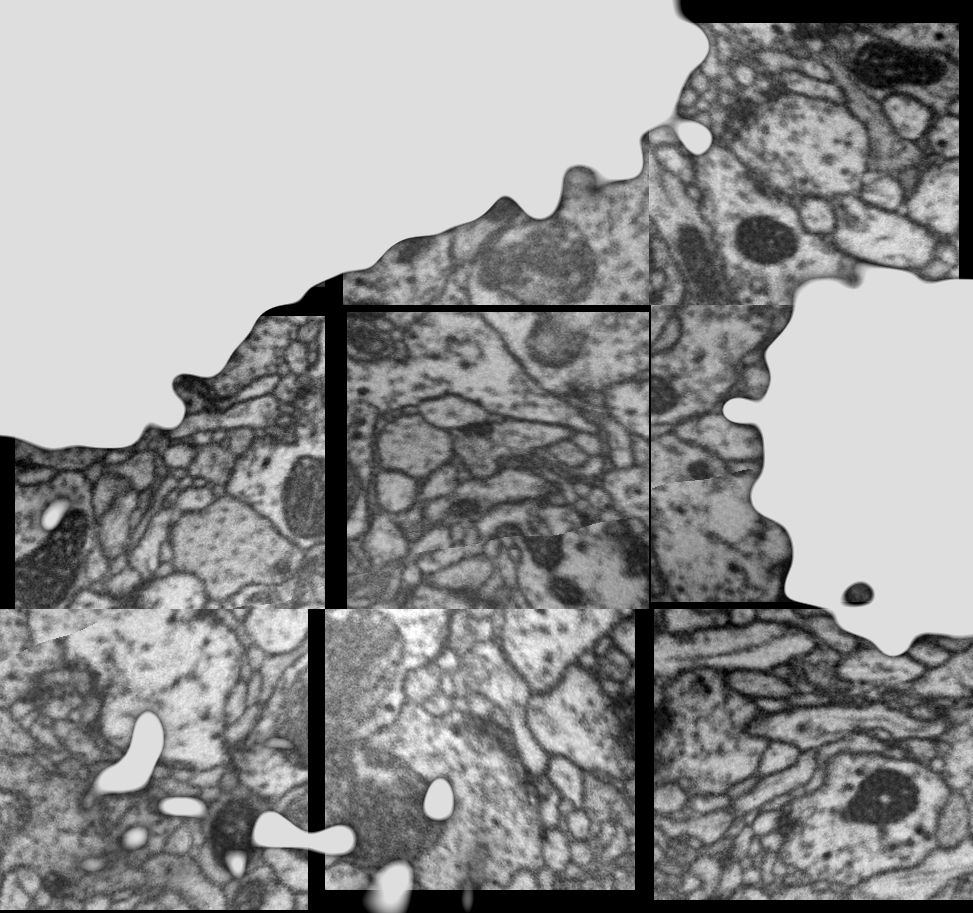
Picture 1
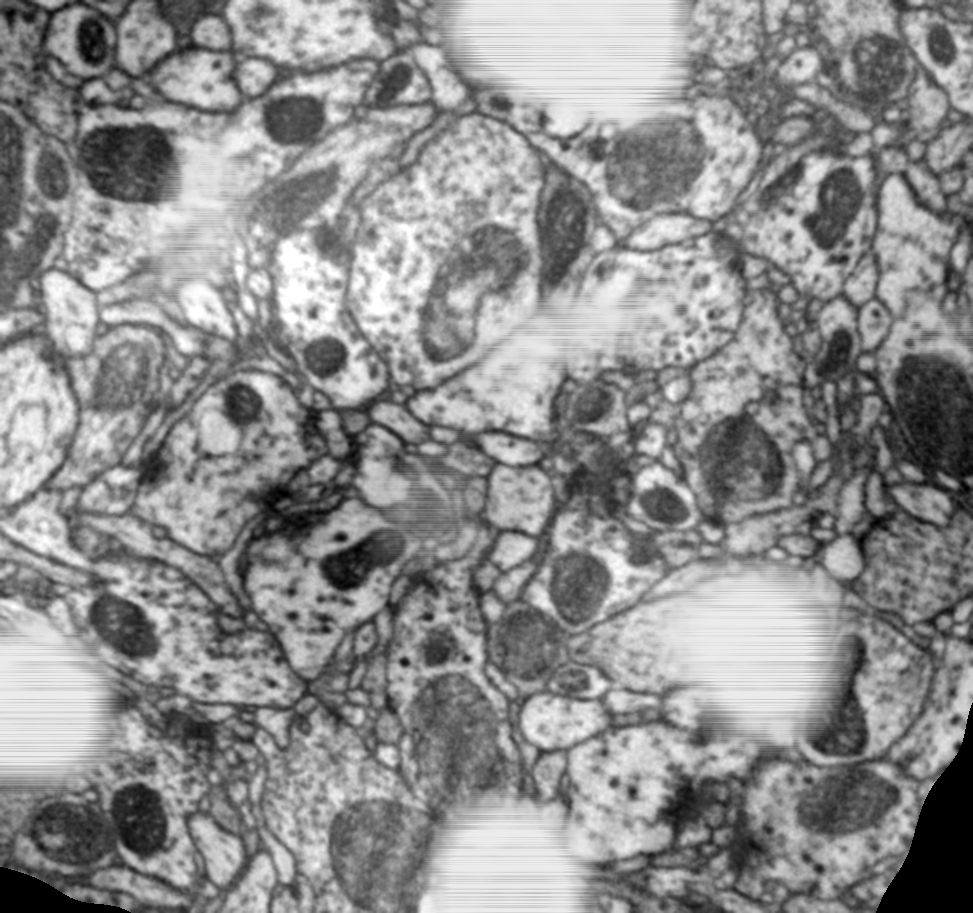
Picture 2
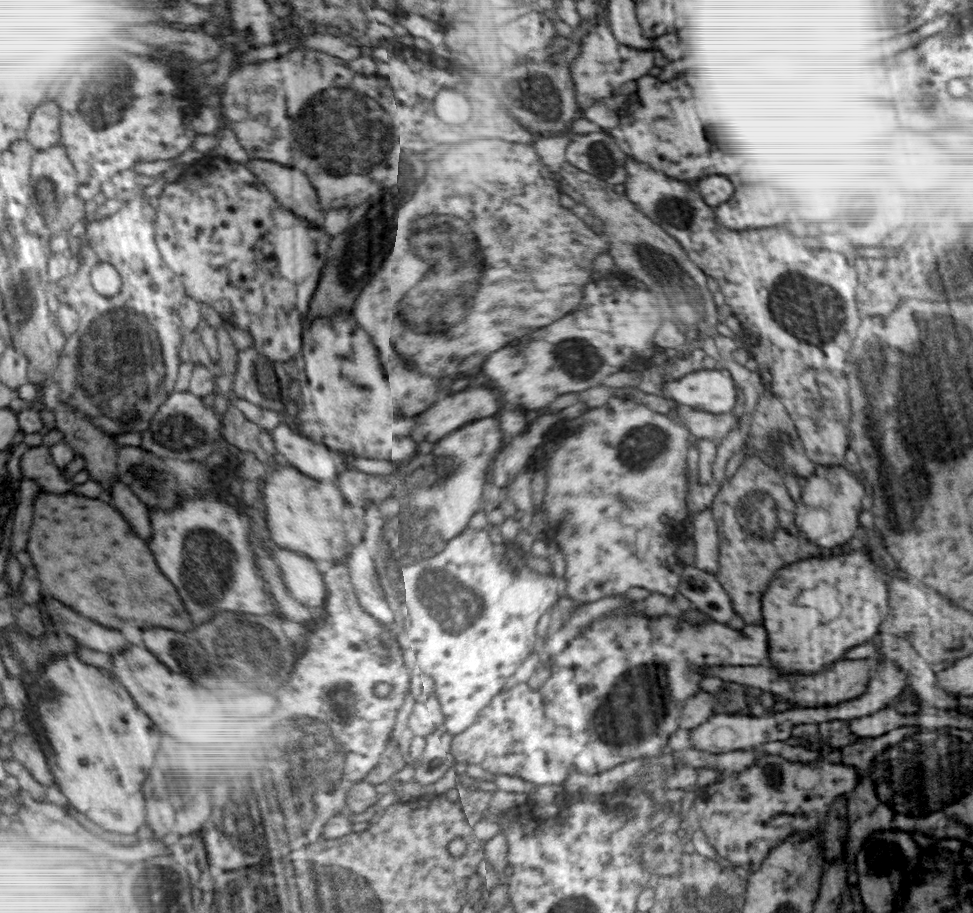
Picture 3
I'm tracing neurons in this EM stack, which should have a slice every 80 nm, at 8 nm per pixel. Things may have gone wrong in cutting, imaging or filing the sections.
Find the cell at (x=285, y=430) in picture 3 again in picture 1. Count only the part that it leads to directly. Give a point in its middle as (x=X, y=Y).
(x=453, y=412)

